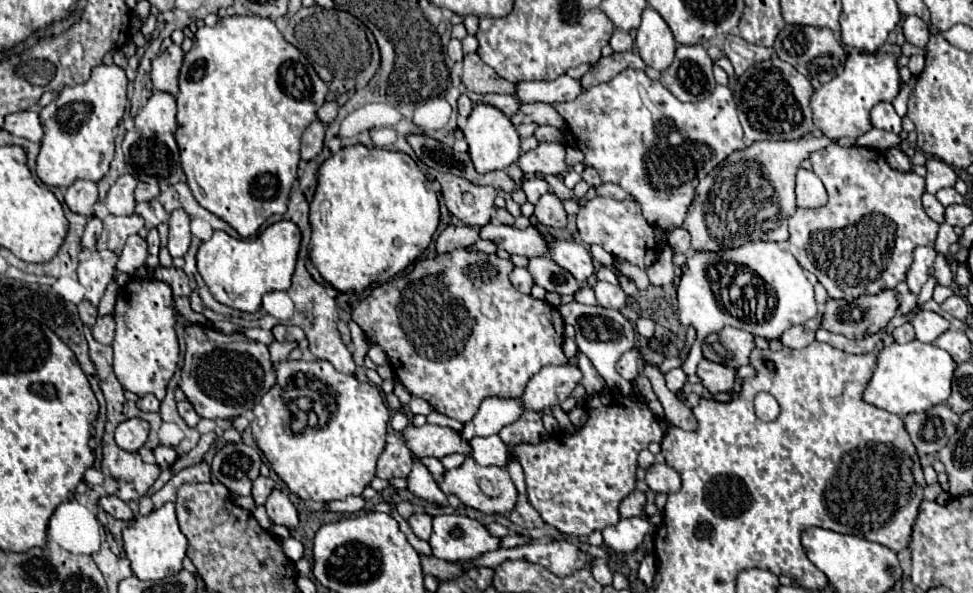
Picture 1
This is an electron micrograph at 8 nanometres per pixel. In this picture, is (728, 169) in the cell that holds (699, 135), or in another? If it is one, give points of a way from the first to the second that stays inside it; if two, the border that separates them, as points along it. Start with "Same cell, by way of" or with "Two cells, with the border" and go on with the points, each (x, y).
Two cells, with the border (681, 227), (688, 207), (693, 203), (700, 179), (711, 173), (733, 152), (745, 149), (747, 144)

